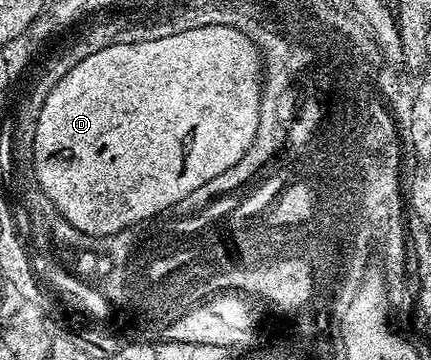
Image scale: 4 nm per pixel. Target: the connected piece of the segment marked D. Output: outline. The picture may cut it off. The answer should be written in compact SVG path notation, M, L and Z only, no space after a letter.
M207 22L205 26L187 31L177 31L160 37L156 41L139 43L113 43L98 53L85 57L69 72L55 88L48 93L44 107L40 111L39 124L36 126L32 175L40 189L49 197L61 218L70 222L75 232L85 235L112 235L125 227L136 225L145 219L169 211L180 197L187 197L192 189L200 189L204 181L212 181L224 169L232 169L240 157L252 145L256 137L258 110L261 105L263 83L263 64L260 62L259 49L238 27L226 23Z

